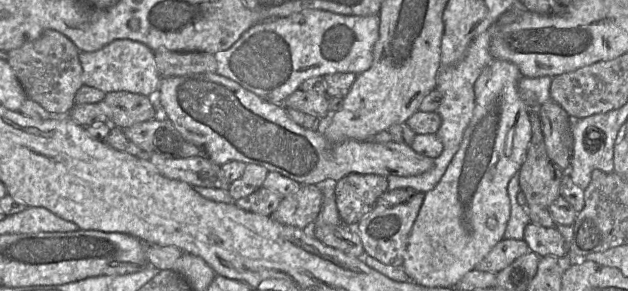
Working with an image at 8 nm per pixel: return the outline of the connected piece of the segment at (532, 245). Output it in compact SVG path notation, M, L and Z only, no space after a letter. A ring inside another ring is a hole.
M529 223L524 230L523 240L529 250L539 255L563 257L568 254L568 245L556 227L546 228L534 223Z

